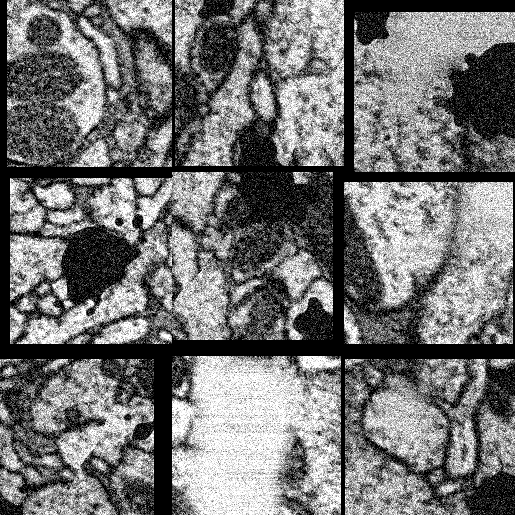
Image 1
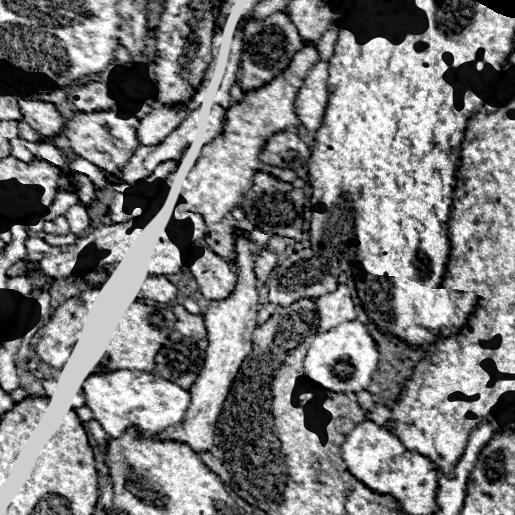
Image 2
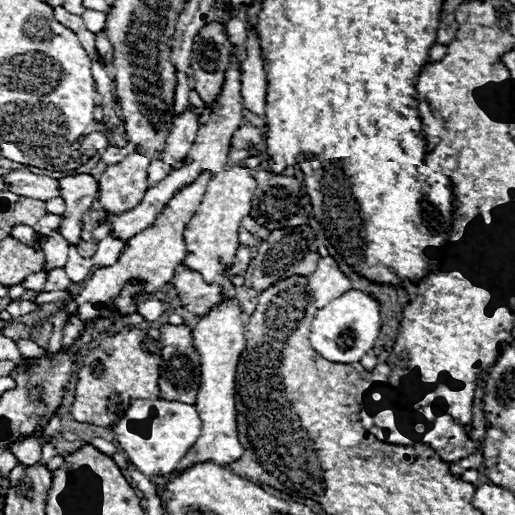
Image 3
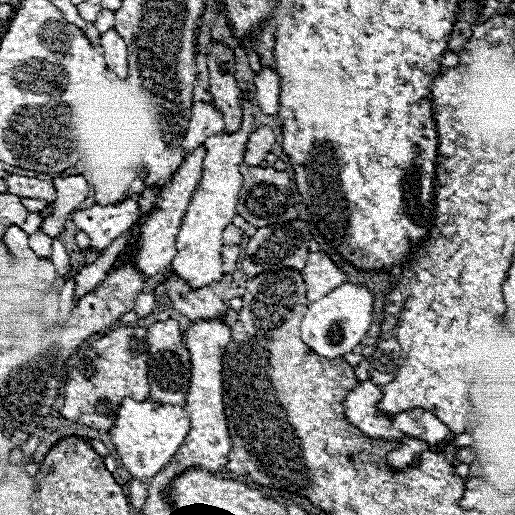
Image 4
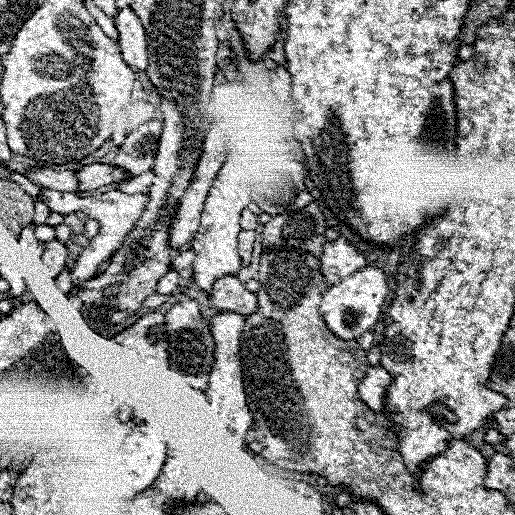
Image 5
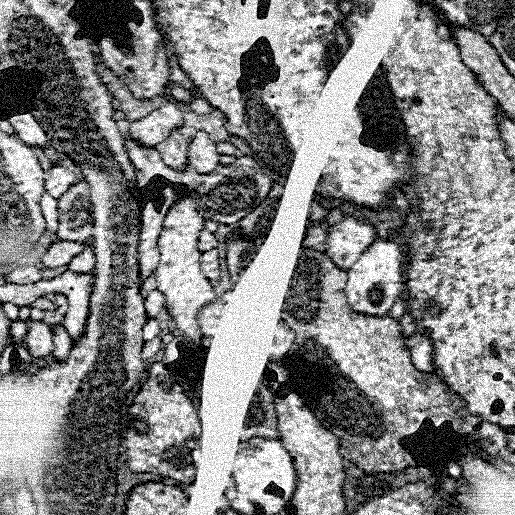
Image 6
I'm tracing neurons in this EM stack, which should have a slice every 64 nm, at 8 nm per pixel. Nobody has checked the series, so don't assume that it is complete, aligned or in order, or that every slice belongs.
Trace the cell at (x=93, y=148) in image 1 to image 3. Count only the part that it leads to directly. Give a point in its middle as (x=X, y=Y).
(x=96, y=142)

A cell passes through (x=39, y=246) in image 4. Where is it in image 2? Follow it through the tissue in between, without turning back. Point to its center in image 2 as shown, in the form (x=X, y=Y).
(x=65, y=199)

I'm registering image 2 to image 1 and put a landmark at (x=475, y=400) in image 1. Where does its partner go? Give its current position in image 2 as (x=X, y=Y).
(x=468, y=463)

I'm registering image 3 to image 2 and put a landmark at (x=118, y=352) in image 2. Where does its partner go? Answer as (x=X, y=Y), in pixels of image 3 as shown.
(x=124, y=385)

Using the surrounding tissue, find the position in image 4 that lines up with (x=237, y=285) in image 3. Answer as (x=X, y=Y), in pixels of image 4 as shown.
(x=224, y=283)

